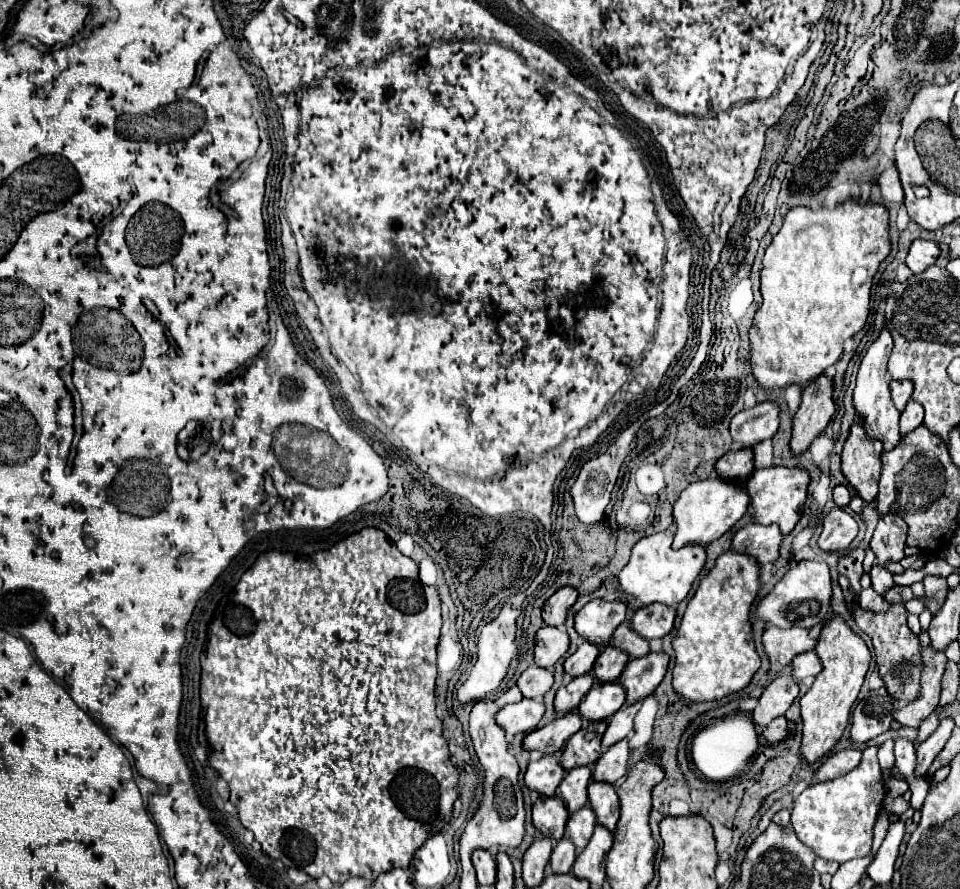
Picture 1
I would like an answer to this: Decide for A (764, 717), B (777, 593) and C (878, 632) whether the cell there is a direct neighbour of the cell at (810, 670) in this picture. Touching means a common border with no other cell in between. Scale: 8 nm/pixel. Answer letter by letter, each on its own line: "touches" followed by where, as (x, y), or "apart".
A: touches (793, 678)
B: apart
C: apart

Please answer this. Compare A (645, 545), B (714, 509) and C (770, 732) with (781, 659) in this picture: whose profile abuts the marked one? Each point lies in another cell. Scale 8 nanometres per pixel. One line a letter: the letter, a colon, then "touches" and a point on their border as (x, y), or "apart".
A: apart
B: apart
C: apart

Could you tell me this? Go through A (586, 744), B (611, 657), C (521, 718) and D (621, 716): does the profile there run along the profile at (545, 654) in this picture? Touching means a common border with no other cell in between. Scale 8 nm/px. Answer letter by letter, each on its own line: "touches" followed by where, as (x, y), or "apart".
A: apart
B: apart
C: apart
D: apart

